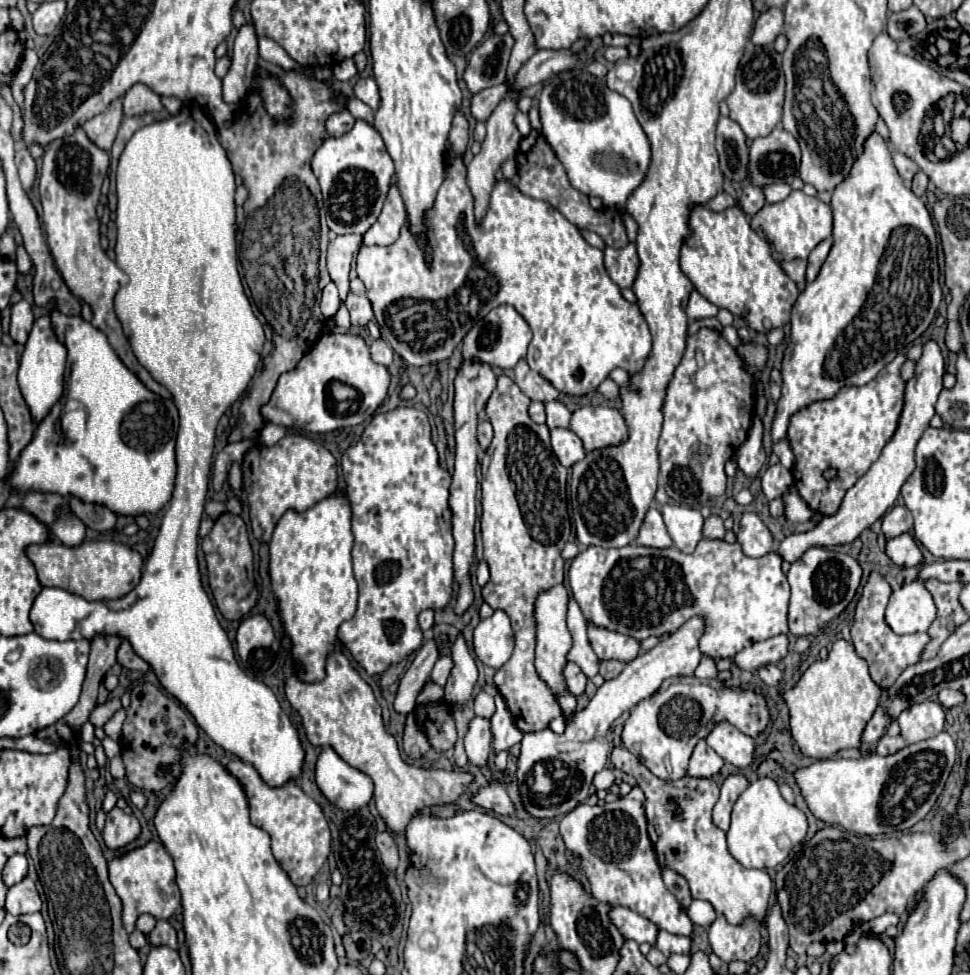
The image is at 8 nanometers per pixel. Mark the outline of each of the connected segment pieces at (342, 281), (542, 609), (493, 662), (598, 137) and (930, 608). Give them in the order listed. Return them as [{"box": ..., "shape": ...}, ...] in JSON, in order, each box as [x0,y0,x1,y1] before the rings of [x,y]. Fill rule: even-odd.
[{"box":[328,235,362,301],"shape":[[[338,235],[328,245],[328,271],[332,281],[338,287],[340,299],[344,301],[348,294],[348,273],[352,267],[352,261],[362,245],[360,235]]]},{"box":[536,585,576,723],"shape":[[[556,585],[548,591],[542,591],[536,599],[536,623],[538,623],[538,645],[536,645],[536,671],[546,681],[548,689],[552,691],[556,703],[560,705],[566,723],[572,721],[572,715],[576,711],[576,697],[568,693],[562,669],[566,667],[566,653],[572,647],[572,637],[566,629],[566,603],[568,603],[568,591],[564,585]]]},{"box":[474,611,514,667],"shape":[[[494,611],[492,617],[482,619],[474,629],[476,657],[488,667],[502,667],[514,649],[514,633],[510,617],[504,611]]]},{"box":[538,67,650,209],"shape":[[[576,67],[562,71],[544,83],[538,109],[542,121],[542,135],[564,165],[572,187],[586,193],[588,197],[600,197],[606,207],[624,209],[628,195],[644,181],[650,163],[650,143],[632,111],[630,101],[620,93],[608,89],[604,79],[598,79],[586,69]]]},{"box":[886,581,936,635],"shape":[[[912,581],[896,589],[886,607],[886,621],[898,635],[928,631],[934,619],[936,605],[930,591],[920,581]]]}]

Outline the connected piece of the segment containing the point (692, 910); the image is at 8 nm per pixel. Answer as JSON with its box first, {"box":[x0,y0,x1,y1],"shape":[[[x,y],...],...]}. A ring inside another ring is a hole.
{"box":[686,899,716,927],"shape":[[[694,899],[694,901],[690,903],[690,907],[686,909],[686,913],[688,913],[688,917],[692,919],[692,923],[702,925],[702,927],[712,925],[712,921],[716,919],[714,907],[712,907],[708,901],[700,901],[700,899]]]}

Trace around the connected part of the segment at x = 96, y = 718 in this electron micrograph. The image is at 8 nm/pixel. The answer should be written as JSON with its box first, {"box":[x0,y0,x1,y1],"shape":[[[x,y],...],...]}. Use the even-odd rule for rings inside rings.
{"box":[90,697,120,727],"shape":[[[112,697],[110,701],[106,701],[104,705],[98,705],[92,715],[90,715],[90,721],[96,725],[96,727],[104,727],[104,723],[120,709],[120,699],[118,697]]]}

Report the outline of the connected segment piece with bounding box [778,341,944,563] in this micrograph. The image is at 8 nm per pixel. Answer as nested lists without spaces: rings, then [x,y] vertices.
[[[928,341],[922,347],[922,357],[916,361],[916,371],[914,377],[906,381],[906,391],[904,391],[904,407],[898,419],[898,429],[894,437],[886,443],[882,449],[878,461],[868,469],[868,473],[846,493],[840,511],[828,517],[822,517],[822,521],[806,533],[796,533],[788,535],[780,547],[778,553],[782,559],[788,563],[796,561],[802,557],[802,553],[810,547],[826,547],[826,545],[842,545],[842,543],[852,543],[866,527],[870,527],[874,521],[878,521],[896,501],[900,495],[900,487],[904,481],[910,477],[914,471],[914,449],[922,433],[928,429],[930,419],[934,417],[934,403],[942,391],[942,375],[944,375],[944,357],[936,341]]]

